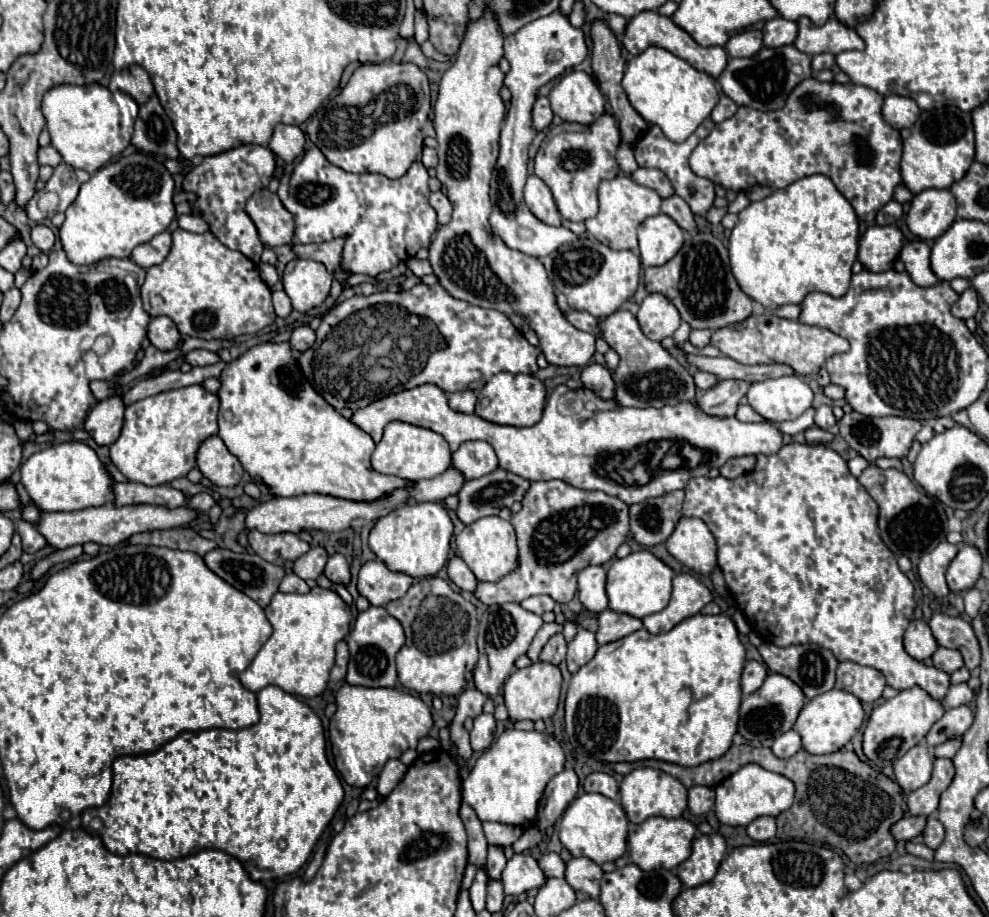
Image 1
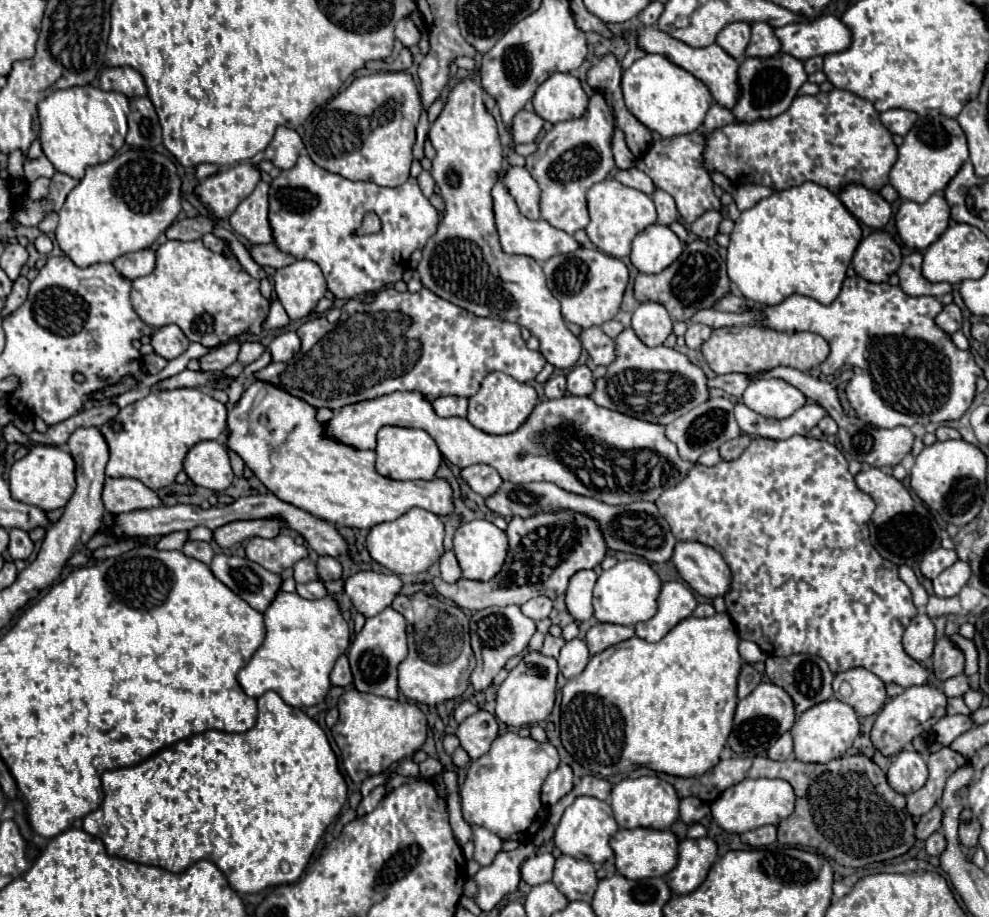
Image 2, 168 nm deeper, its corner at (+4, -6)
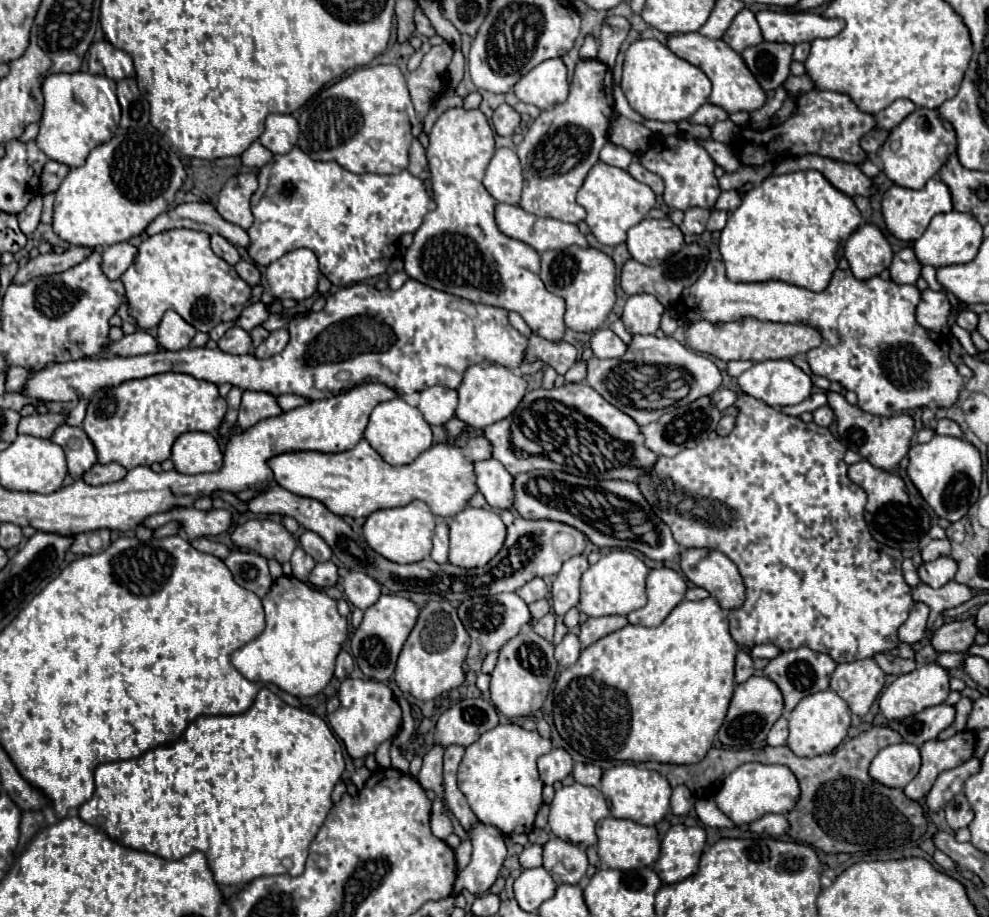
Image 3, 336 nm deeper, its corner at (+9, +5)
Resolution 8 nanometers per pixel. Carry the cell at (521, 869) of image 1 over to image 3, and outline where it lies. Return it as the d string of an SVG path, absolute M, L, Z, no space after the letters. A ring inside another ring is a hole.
M487 824L473 826L469 838L473 842L473 854L467 868L457 876L455 894L469 890L471 894L481 896L499 878L499 872L507 858L507 846L503 834Z

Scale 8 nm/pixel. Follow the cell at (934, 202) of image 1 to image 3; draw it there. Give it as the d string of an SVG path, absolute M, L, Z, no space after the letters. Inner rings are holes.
M931 178L925 184L925 188L921 188L921 190L909 190L909 188L903 188L903 186L891 186L883 194L881 206L883 206L883 218L885 218L885 224L887 224L887 230L895 238L899 238L903 242L919 240L919 236L923 236L923 232L927 230L927 226L929 226L929 222L931 222L931 218L935 214L953 210L949 188L939 178Z

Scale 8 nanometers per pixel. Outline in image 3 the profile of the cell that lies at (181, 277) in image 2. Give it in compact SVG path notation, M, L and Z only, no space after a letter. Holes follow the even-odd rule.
M179 228L149 236L121 282L127 290L129 312L141 328L157 326L167 310L175 310L195 330L209 332L219 322L235 320L251 304L251 286L211 250L209 234L199 230Z

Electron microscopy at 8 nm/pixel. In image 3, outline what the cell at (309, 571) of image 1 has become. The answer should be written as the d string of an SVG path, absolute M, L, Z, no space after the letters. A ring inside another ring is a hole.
M295 548L295 552L293 552L293 556L291 556L291 568L293 568L293 576L295 578L299 578L299 580L307 580L307 576L309 576L309 572L313 570L313 566L315 566L315 560L307 554L307 552L303 552L303 548Z

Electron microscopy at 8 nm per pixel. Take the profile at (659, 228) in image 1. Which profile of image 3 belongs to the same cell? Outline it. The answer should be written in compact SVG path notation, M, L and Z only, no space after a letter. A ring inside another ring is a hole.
M645 218L627 234L631 258L645 266L657 266L683 248L683 232L671 220Z

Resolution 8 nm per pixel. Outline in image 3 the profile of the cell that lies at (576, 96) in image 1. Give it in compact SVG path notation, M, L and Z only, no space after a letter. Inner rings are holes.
M561 58L545 60L527 72L513 88L517 98L525 104L533 104L539 110L553 108L555 104L563 104L569 96L569 80L567 68Z

